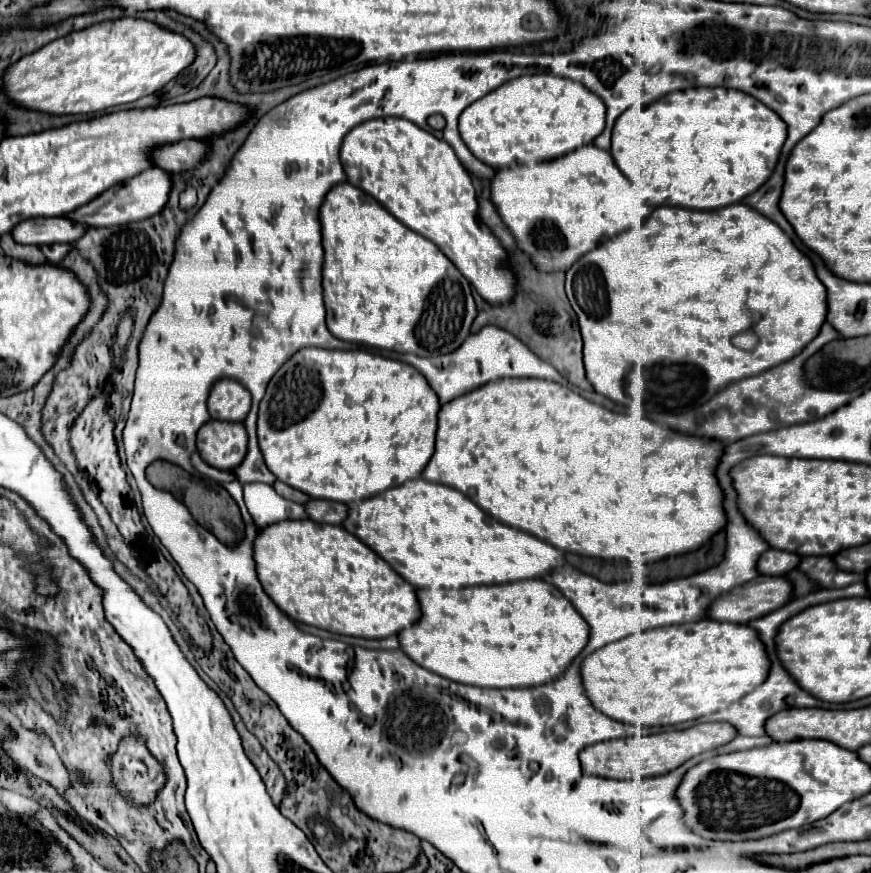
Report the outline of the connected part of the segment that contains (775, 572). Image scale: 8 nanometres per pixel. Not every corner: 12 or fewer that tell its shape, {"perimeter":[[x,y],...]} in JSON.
{"perimeter":[[766,550],[758,558],[758,572],[782,576],[796,568],[800,556]]}

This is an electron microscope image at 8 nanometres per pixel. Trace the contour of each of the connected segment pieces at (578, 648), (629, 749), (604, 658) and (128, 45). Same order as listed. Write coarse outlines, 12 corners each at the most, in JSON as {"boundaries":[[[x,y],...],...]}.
{"boundaries":[[[544,580],[416,590],[418,666],[540,686],[590,628]],[[706,722],[586,746],[586,774],[632,780],[660,776],[736,728]],[[652,628],[588,654],[592,706],[638,728],[718,712],[760,686],[756,632]],[[120,18],[10,64],[6,98],[52,116],[154,94],[182,34]]]}

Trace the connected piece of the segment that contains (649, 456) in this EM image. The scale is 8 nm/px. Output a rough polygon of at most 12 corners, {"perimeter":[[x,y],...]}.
{"perimeter":[[538,378],[438,412],[422,478],[558,550],[720,528],[722,444]]}

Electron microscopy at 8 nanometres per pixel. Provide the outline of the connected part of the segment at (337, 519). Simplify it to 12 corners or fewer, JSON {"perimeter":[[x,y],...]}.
{"perimeter":[[308,500],[310,520],[342,524],[346,504],[332,500]]}

